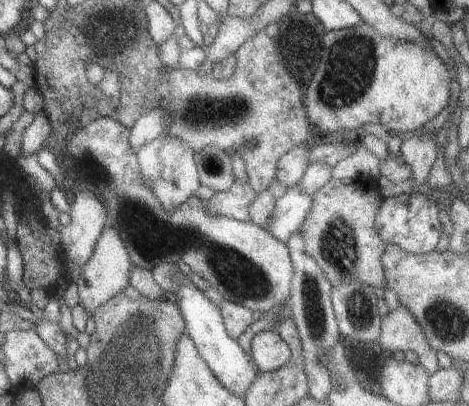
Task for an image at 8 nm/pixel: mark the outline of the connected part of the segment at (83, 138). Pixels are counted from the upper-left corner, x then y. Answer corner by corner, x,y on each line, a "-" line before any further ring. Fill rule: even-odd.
99,116
94,120
88,121
82,128
69,131
64,137
62,143
62,163
61,171
64,176
71,178
75,182
76,191
79,190
89,190
97,194
101,198
101,201
107,206
107,225
115,226
117,228
118,234
120,235
121,241
124,241
126,245
126,250
128,251
132,265
142,270
151,271
157,264
167,262
170,264
177,264
179,267
185,269
188,273
193,273
201,276
205,279
207,285
216,289
221,297
223,297
227,302
233,302
236,304
241,304
247,309
250,309
252,312
259,310
260,312
267,312
268,309
271,309
273,306
285,305
288,297
290,296
290,281
292,279
292,265
290,264
290,257
288,254
288,249
286,245
275,239
265,228
260,228
258,225
249,222
242,222
239,220
234,220
228,217
223,216
213,216
206,212
204,208
205,201
201,201
195,196
189,197
186,199
179,207
176,207
173,211
165,211
161,204
155,199
155,196
152,194
149,188
145,187
140,182
140,173
137,165
136,155
133,153
133,150
129,147
128,144
128,135
129,130
121,125
119,122
113,121
105,116

